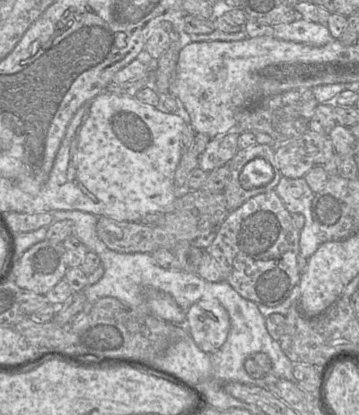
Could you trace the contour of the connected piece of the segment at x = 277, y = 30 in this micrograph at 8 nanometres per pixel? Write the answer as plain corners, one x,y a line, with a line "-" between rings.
298,17
288,24
274,25
274,37
284,41
323,46
335,40
328,27

